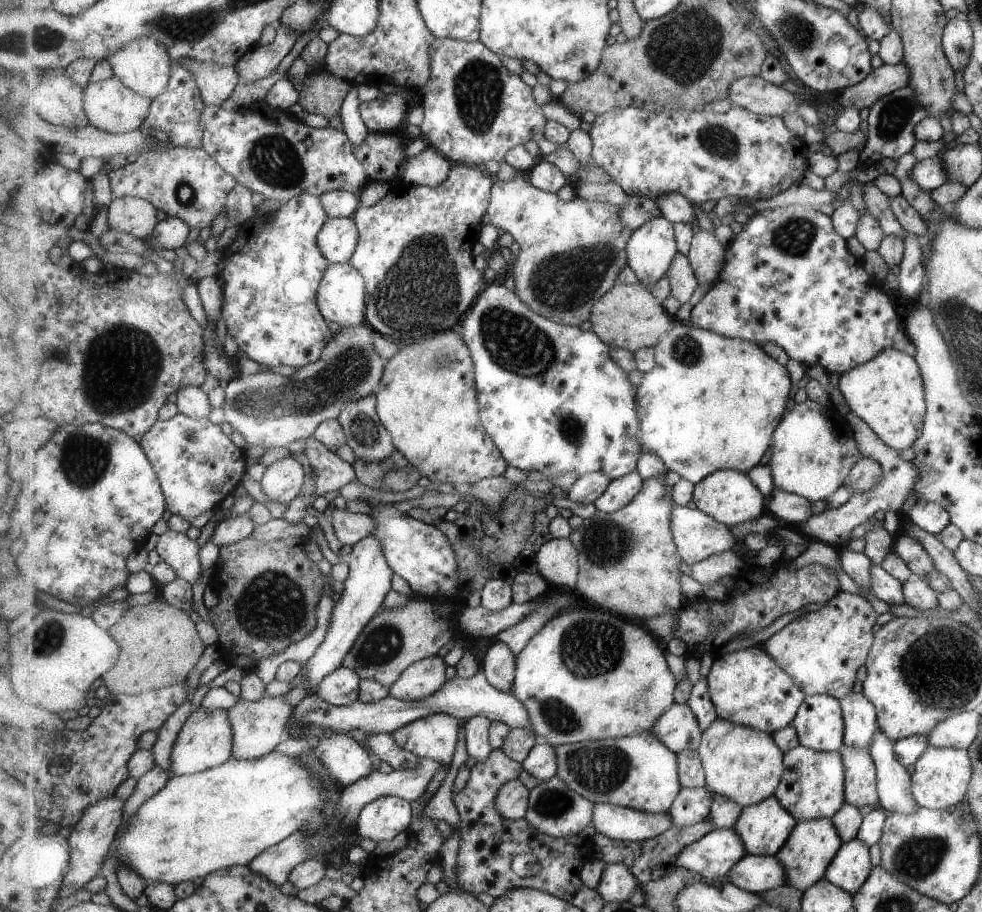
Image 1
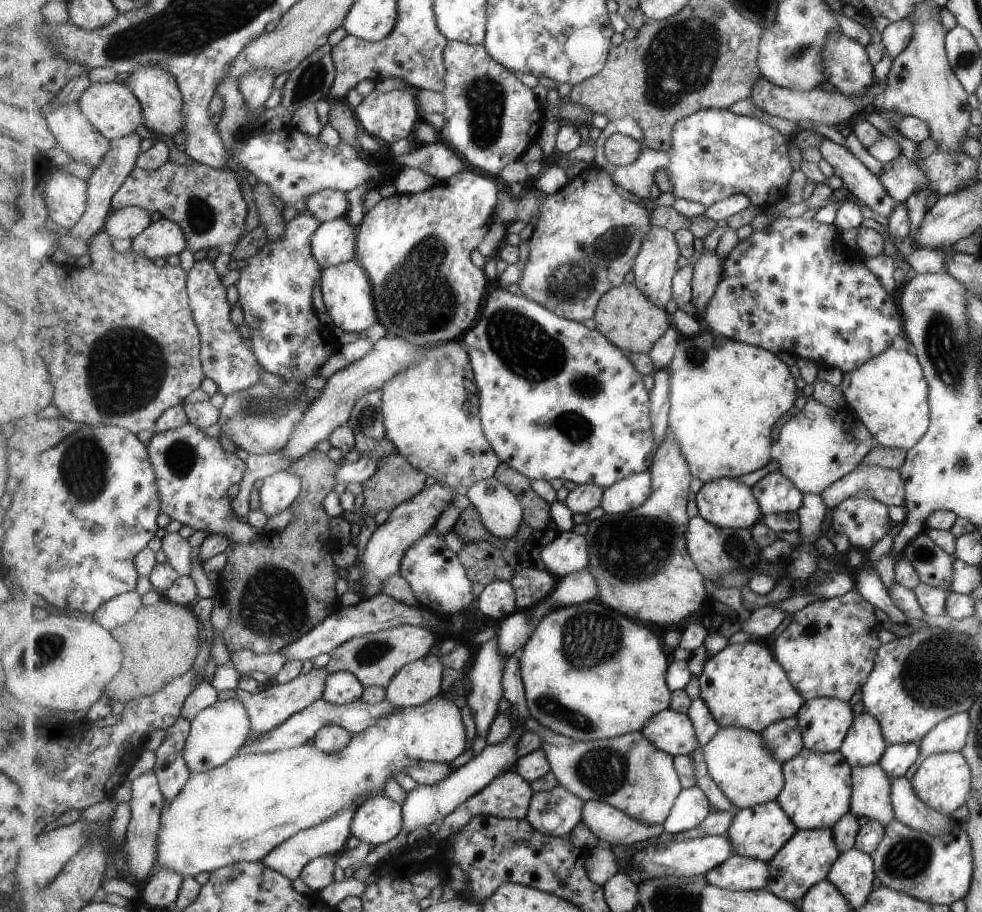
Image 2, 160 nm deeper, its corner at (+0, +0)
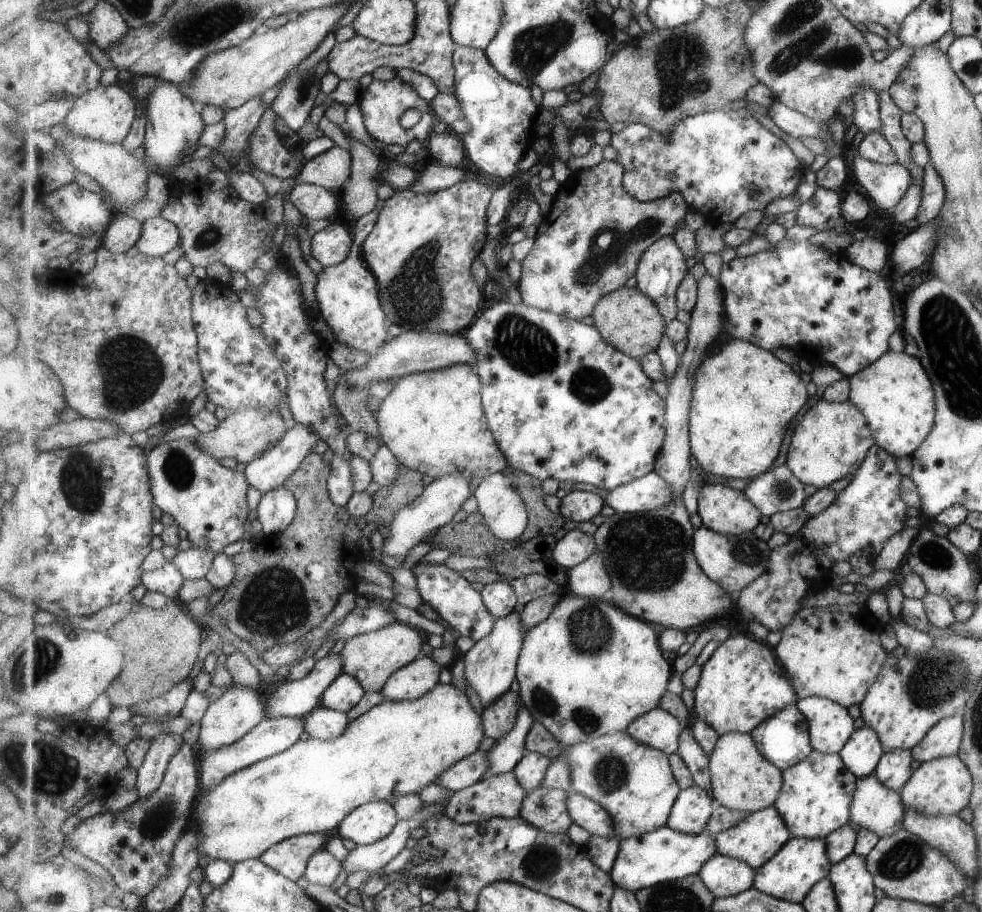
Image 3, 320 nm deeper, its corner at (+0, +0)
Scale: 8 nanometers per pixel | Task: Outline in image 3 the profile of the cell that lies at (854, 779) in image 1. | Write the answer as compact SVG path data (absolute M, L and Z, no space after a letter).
M872 774L856 779L856 792L852 796L849 820L861 829L869 829L879 838L892 835L904 828L904 806L898 791L885 788Z

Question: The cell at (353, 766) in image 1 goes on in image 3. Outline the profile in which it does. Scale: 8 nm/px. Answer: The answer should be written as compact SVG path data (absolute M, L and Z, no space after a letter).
M321 704L306 715L306 734L321 740L336 739L348 727L350 718L346 713L327 708Z

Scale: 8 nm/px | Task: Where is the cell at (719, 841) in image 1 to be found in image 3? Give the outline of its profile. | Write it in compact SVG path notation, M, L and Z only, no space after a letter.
M665 826L647 835L621 840L620 851L610 875L617 886L636 893L656 884L697 875L704 864L717 854L718 846L713 835L690 835Z

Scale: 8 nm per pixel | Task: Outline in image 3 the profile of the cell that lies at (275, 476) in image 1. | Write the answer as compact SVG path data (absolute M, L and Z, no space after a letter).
M285 486L265 493L256 510L265 537L284 533L296 517L297 511L298 498Z

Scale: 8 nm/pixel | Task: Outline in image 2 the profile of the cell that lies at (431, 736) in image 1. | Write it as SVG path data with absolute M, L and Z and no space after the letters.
M443 693L419 706L401 707L389 714L388 717L380 718L373 726L367 728L366 731L352 733L351 742L349 742L344 750L340 750L339 752L325 752L317 748L317 745L314 743L305 743L284 751L237 755L235 758L229 760L228 763L219 765L213 770L204 773L194 773L185 785L185 788L182 789L181 794L179 794L170 805L164 805L162 810L162 828L159 831L158 838L156 869L167 867L175 872L179 872L179 874L184 877L194 877L197 876L197 874L201 874L201 872L207 871L212 873L221 867L226 867L227 865L241 861L262 861L274 848L277 848L277 845L283 844L288 838L299 834L299 832L305 829L319 826L323 821L332 819L340 810L353 804L353 801L356 801L361 795L385 788L387 780L395 778L397 772L404 772L407 775L406 770L420 762L451 764L453 760L457 760L457 758L461 756L462 752L467 750L467 746L469 746L469 736L467 736L467 726L465 726L465 720L463 720L463 716L461 716L460 706L457 706L455 701L448 699L446 694Z

